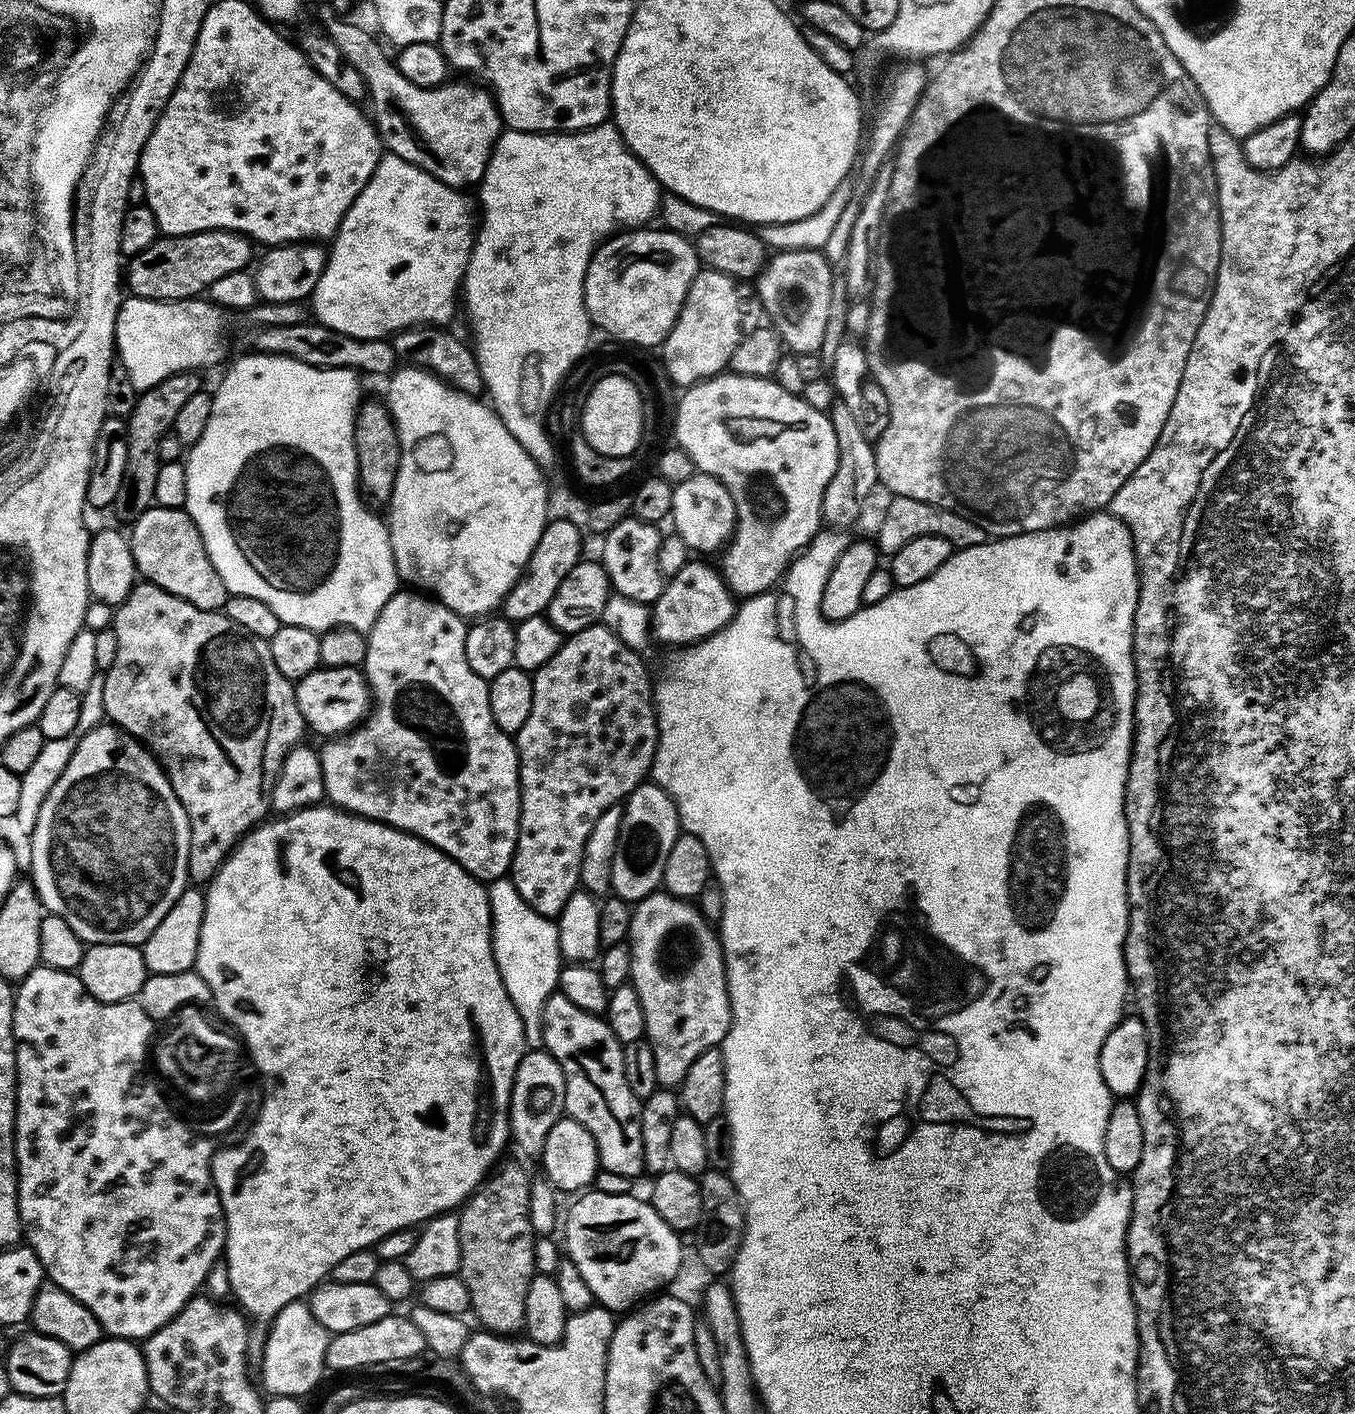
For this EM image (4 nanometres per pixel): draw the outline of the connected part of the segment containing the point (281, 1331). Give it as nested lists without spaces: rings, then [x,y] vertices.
[[[303,1299],[292,1300],[290,1306],[282,1306],[267,1329],[264,1337],[264,1361],[258,1366],[259,1383],[269,1397],[295,1396],[304,1398],[316,1388],[316,1383],[326,1373],[326,1350],[330,1333],[314,1318],[311,1303]]]

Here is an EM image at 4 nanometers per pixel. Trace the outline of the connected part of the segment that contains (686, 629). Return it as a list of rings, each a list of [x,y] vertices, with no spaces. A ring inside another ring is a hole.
[[[692,558],[678,574],[674,574],[665,583],[662,594],[656,599],[656,603],[650,608],[650,632],[660,644],[672,644],[668,646],[687,646],[689,644],[698,644],[707,636],[712,636],[715,632],[721,632],[726,625],[736,616],[738,607],[737,597],[728,588],[727,582],[724,581],[723,575],[716,572],[708,564],[703,564],[703,559]]]

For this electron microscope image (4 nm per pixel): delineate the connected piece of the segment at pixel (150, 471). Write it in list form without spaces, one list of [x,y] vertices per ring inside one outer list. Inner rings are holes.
[[[183,372],[174,374],[158,386],[139,393],[134,410],[126,418],[126,474],[122,474],[122,490],[118,490],[118,498],[114,505],[114,513],[120,520],[134,522],[143,512],[156,504],[154,485],[158,479],[161,458],[158,454],[158,442],[172,432],[174,418],[182,411],[182,405],[194,398],[202,390],[200,372]]]

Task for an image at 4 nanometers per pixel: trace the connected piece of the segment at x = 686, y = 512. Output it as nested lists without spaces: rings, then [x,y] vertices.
[[[697,474],[686,478],[686,482],[673,487],[670,524],[676,527],[673,528],[675,535],[682,537],[693,553],[704,554],[700,552],[723,549],[736,528],[734,498],[730,498],[723,482],[712,476]]]

